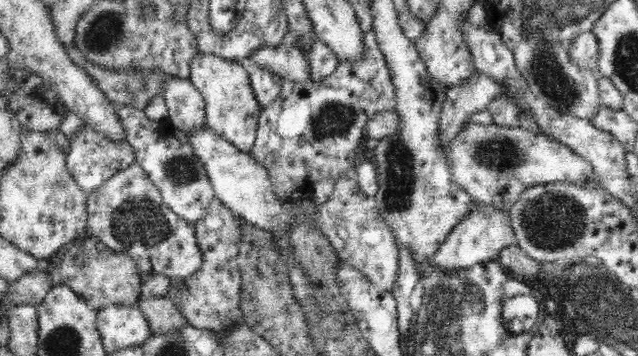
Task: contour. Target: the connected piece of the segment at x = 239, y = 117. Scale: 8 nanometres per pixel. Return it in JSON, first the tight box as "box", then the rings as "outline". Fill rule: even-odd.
{"box":[188,53,262,153],"outline":[[[196,53],[190,63],[188,79],[200,91],[205,101],[207,126],[229,141],[236,149],[249,153],[255,144],[259,115],[262,107],[250,85],[250,75],[235,60],[226,60],[217,55]]]}

